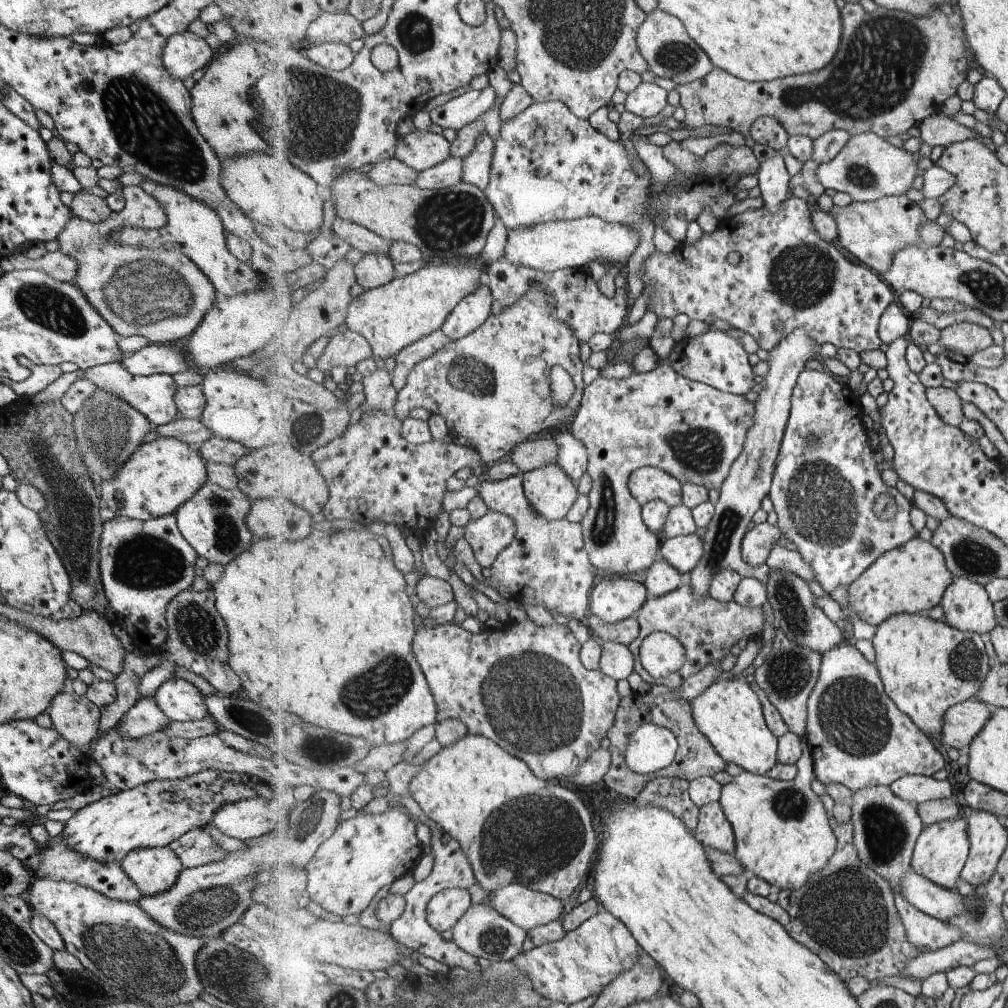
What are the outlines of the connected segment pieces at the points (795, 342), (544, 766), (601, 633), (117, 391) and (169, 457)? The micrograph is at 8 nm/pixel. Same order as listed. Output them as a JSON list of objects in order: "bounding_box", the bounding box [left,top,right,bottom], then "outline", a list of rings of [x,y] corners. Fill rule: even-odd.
[{"bounding_box":[690,327,821,597],"outline":[[[805,327],[796,328],[786,339],[783,339],[767,359],[769,372],[761,380],[766,384],[756,400],[756,423],[746,438],[746,447],[735,461],[730,475],[720,490],[716,502],[716,513],[709,526],[702,531],[704,555],[699,564],[690,572],[690,579],[698,597],[708,597],[714,574],[730,568],[759,579],[767,586],[770,567],[767,562],[756,567],[746,563],[742,557],[742,542],[749,532],[755,513],[761,508],[761,502],[770,494],[774,482],[776,463],[782,447],[784,435],[792,411],[792,394],[799,377],[805,371],[809,360],[821,359],[821,345],[807,332]]]},{"bounding_box":[413,620,623,784],"outline":[[[508,620],[503,623],[500,630],[491,630],[485,628],[481,633],[471,633],[463,626],[459,626],[455,622],[443,623],[439,626],[431,628],[429,625],[422,624],[417,628],[417,636],[413,638],[413,654],[418,658],[423,672],[427,677],[427,684],[433,690],[435,702],[437,702],[437,721],[443,719],[461,720],[468,726],[469,732],[476,735],[483,735],[493,739],[499,746],[507,749],[513,756],[518,756],[524,760],[533,770],[534,773],[544,781],[554,782],[555,784],[569,784],[574,782],[574,776],[581,770],[581,766],[585,763],[595,751],[601,749],[601,742],[607,736],[609,728],[615,722],[615,714],[619,710],[619,705],[623,699],[619,697],[617,692],[617,680],[609,675],[599,671],[591,671],[582,663],[582,642],[573,634],[573,631],[564,624],[552,624],[548,626],[537,626],[535,622],[527,620],[517,623]]]},{"bounding_box":[586,614,640,646],"outline":[[[590,614],[586,623],[593,630],[594,636],[602,642],[616,642],[629,646],[638,639],[640,633],[638,617],[611,624],[601,617]]]},{"bounding_box":[82,363,177,426],"outline":[[[105,363],[84,370],[82,376],[112,395],[127,401],[135,410],[138,410],[151,426],[164,425],[176,418],[177,409],[174,403],[174,394],[177,386],[171,375],[165,373],[153,373],[147,376],[130,375],[120,363]]]},{"bounding_box":[99,436,206,521],"outline":[[[157,436],[152,441],[141,443],[116,471],[114,478],[100,485],[99,498],[102,506],[109,508],[119,517],[144,521],[170,515],[180,504],[189,500],[206,481],[206,463],[197,449],[175,437]]]}]

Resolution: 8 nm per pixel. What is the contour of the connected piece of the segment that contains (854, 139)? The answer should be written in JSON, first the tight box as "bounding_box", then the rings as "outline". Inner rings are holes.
{"bounding_box":[817,133,919,202],"outline":[[[877,133],[852,135],[843,150],[829,162],[819,164],[817,178],[827,193],[846,192],[853,201],[875,202],[886,196],[900,197],[911,187],[919,185],[917,162],[911,153],[883,140]]]}

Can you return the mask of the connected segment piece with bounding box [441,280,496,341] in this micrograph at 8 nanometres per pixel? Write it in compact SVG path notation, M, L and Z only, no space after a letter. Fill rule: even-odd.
M483 280L471 294L463 298L453 309L441 329L453 341L462 339L474 333L490 319L495 302L496 296L489 286L489 282Z

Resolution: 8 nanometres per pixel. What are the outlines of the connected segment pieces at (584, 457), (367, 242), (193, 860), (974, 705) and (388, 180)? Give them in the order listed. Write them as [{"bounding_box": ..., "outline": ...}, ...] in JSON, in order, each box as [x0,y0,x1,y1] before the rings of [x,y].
[{"bounding_box":[556,426,588,484],"outline":[[[567,426],[556,438],[559,445],[558,463],[568,472],[574,483],[579,484],[580,478],[588,472],[588,448],[577,438]]]},{"bounding_box":[331,215,392,256],"outline":[[[336,215],[331,228],[339,236],[349,241],[353,249],[363,253],[373,252],[390,256],[392,242],[364,226],[352,223]]]},{"bounding_box":[168,828,228,869],"outline":[[[202,828],[187,831],[177,840],[170,842],[168,847],[181,861],[183,869],[222,861],[228,856],[228,852],[221,849]]]},{"bounding_box":[942,697,993,752],"outline":[[[977,697],[951,707],[944,718],[942,743],[958,749],[959,752],[967,751],[973,739],[986,726],[992,712],[993,707]]]},{"bounding_box":[369,158,419,186],"outline":[[[397,158],[375,163],[369,172],[371,180],[383,186],[415,185],[419,175],[418,170]]]}]

